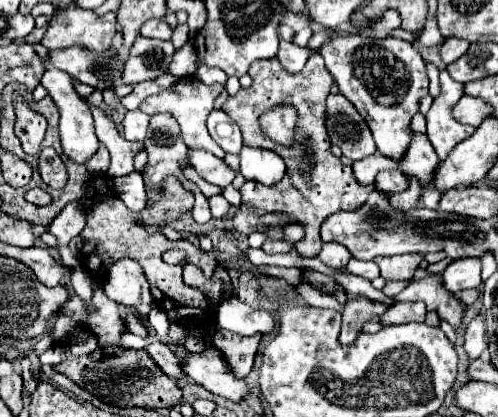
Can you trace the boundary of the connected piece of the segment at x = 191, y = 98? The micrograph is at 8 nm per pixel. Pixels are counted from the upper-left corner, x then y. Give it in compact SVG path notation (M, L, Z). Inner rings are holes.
M186 77L182 81L178 81L172 89L164 91L164 93L158 93L158 95L152 95L152 97L146 97L142 103L140 103L140 111L144 111L146 115L154 115L154 113L172 113L176 117L176 121L180 123L180 129L182 129L182 137L186 141L188 147L192 149L204 149L204 151L210 151L214 153L216 157L224 157L226 153L222 151L222 147L210 137L208 133L208 127L206 127L206 119L214 107L214 99L220 95L224 87L222 85L204 85L202 81L198 81L196 77Z

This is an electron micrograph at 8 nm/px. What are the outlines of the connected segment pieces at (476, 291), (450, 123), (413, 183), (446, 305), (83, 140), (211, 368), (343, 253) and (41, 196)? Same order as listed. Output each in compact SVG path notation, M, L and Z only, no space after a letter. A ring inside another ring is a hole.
M480 287L455 293L459 301L466 306L472 305L480 295Z
M440 71L440 85L442 85L442 91L434 99L430 111L426 113L426 121L428 121L428 139L434 145L436 155L440 159L446 159L452 147L468 139L476 128L456 123L456 119L452 119L452 113L450 113L452 105L464 95L464 85L456 83L446 71Z
M410 177L410 187L408 187L408 191L398 193L398 195L392 195L392 197L390 197L390 203L392 203L392 207L396 207L396 209L400 209L400 211L408 211L408 209L416 207L418 197L420 197L420 191L422 191L422 183L420 183L416 177Z
M432 275L428 279L422 279L414 285L408 285L402 293L392 297L394 303L400 301L424 301L426 307L432 311L438 311L440 319L446 319L454 329L460 325L462 321L462 313L464 307L454 299L454 295L450 291L446 291L442 287L442 279L440 275Z
M46 69L42 81L44 81L42 85L46 87L48 95L52 97L52 101L60 109L60 139L62 139L64 153L76 163L86 163L98 149L98 139L96 139L96 133L94 133L94 119L92 119L92 113L90 113L88 105L74 91L72 77L68 73L64 73L60 69Z
M208 347L204 353L188 353L182 359L182 371L194 383L206 387L214 395L240 401L246 395L246 383L236 379L226 363L222 351Z
M324 243L318 253L318 259L332 269L344 269L344 265L350 259L350 253L340 243Z
M34 187L34 189L30 189L30 191L26 193L26 201L34 203L34 205L38 205L38 207L48 207L48 205L52 203L52 197L50 197L48 191L44 191L44 189L40 189L40 187Z

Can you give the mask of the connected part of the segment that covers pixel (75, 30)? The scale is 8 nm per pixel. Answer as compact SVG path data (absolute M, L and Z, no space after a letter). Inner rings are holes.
M66 7L50 19L50 29L42 37L46 49L66 49L82 45L90 53L104 53L110 49L116 35L116 13L96 15L92 11Z

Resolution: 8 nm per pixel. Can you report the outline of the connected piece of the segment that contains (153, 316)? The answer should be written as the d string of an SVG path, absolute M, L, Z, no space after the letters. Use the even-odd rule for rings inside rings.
M152 309L148 315L150 327L155 330L156 338L161 342L168 344L169 342L169 321L166 313L162 309Z

